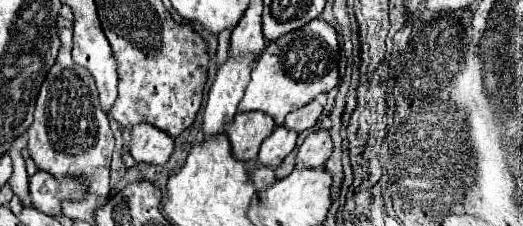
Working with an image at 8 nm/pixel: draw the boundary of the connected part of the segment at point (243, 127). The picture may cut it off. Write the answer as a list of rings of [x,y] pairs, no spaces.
[[[260,112],[236,114],[234,122],[226,128],[226,136],[232,144],[234,158],[242,162],[254,160],[258,156],[262,140],[272,134],[274,126],[276,124],[268,114],[260,114]]]

